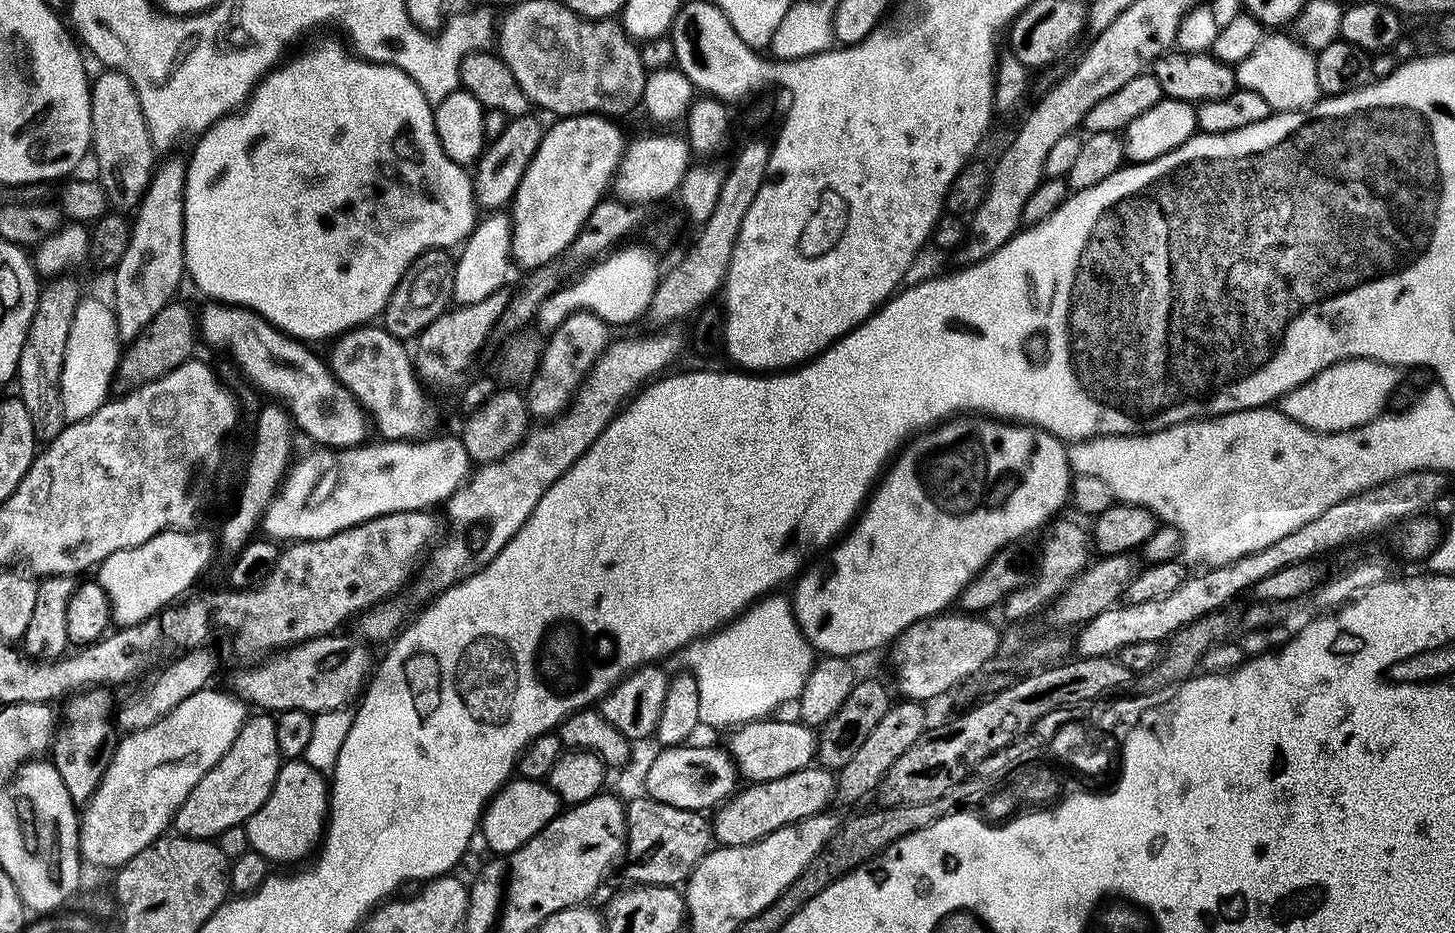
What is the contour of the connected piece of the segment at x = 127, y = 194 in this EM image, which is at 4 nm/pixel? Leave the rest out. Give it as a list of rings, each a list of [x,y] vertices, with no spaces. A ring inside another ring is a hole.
[[[104,70],[101,73],[90,84],[90,148],[94,156],[96,152],[96,168],[100,171],[98,179],[106,190],[109,205],[116,210],[135,210],[152,181],[158,153],[152,146],[148,123],[142,114],[140,95],[130,78],[115,70]]]

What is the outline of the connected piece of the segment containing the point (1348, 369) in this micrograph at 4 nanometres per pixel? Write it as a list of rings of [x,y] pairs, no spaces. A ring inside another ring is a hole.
[[[1340,360],[1280,397],[1278,407],[1286,418],[1315,432],[1360,428],[1385,411],[1384,403],[1391,398],[1400,380],[1396,372],[1399,371],[1393,365],[1380,360]]]

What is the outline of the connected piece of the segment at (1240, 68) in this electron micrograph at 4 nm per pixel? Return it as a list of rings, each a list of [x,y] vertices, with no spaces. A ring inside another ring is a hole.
[[[1284,34],[1265,35],[1258,46],[1254,46],[1254,54],[1235,65],[1236,82],[1239,87],[1252,90],[1264,98],[1276,112],[1300,112],[1312,107],[1322,96],[1316,57],[1291,35],[1280,35]]]

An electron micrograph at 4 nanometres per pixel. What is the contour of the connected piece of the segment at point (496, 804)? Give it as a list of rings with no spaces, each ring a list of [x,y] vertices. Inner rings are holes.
[[[513,778],[508,781],[506,790],[497,792],[488,801],[478,828],[482,836],[484,832],[484,840],[488,843],[488,848],[492,851],[492,854],[507,854],[518,850],[526,842],[530,842],[530,838],[534,838],[534,834],[538,834],[538,830],[545,828],[557,816],[561,808],[562,802],[553,795],[552,789],[548,787],[547,783],[538,780]]]

